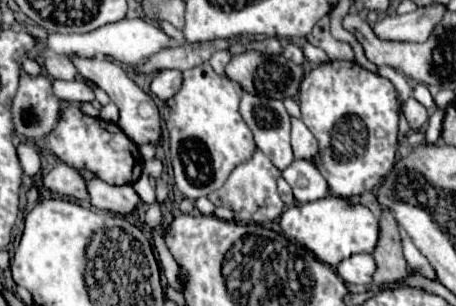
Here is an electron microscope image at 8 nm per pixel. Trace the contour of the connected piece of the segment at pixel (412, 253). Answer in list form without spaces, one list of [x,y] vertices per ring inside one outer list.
[[[401,232],[401,234],[403,234],[403,254],[405,254],[405,260],[407,260],[409,268],[415,274],[421,274],[421,276],[425,276],[429,280],[437,280],[437,274],[435,274],[433,266],[427,262],[427,258],[415,248],[415,244],[411,242],[409,236],[405,236],[405,232]]]

